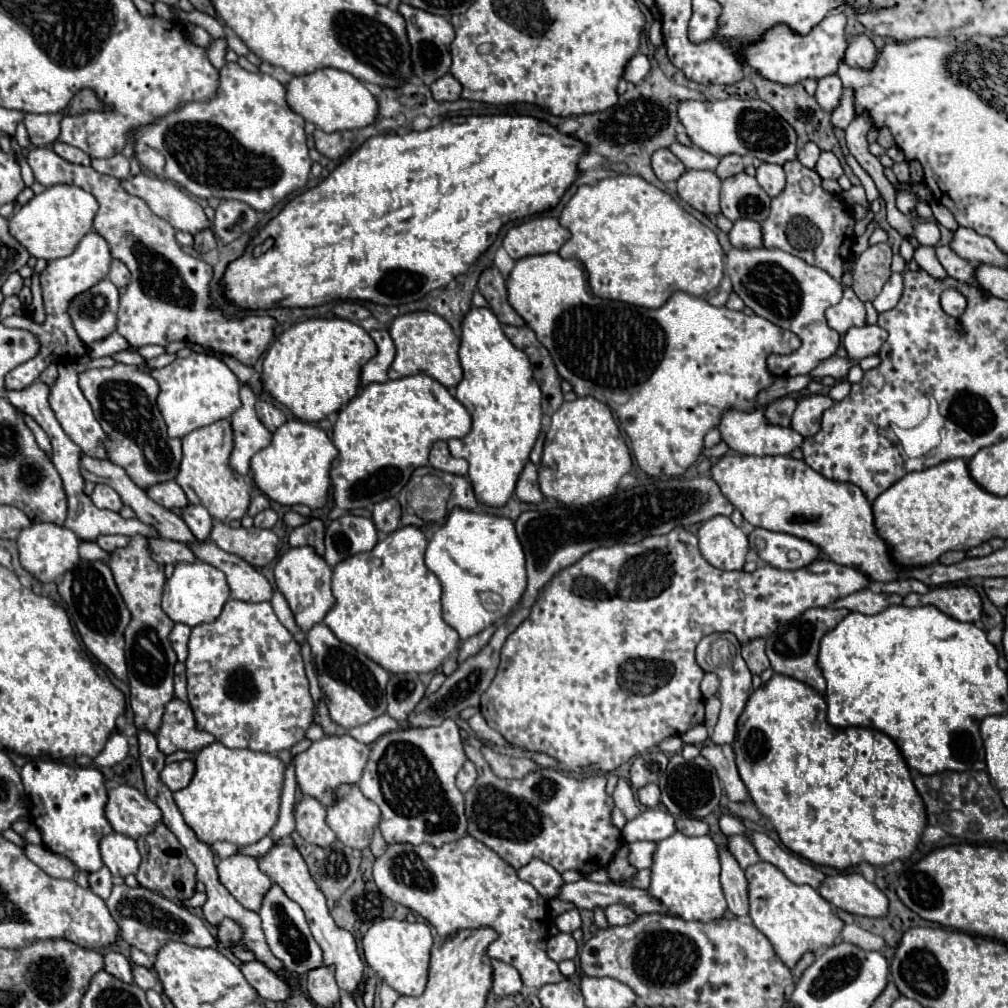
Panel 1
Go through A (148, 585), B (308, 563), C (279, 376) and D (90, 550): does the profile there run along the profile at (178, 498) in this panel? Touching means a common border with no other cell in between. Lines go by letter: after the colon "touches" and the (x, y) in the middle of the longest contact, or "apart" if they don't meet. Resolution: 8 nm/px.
A: apart
B: apart
C: apart
D: apart

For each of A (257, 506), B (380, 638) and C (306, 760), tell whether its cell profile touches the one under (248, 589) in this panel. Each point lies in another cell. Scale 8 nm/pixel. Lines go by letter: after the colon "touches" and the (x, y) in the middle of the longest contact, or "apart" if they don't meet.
A: apart
B: apart
C: apart

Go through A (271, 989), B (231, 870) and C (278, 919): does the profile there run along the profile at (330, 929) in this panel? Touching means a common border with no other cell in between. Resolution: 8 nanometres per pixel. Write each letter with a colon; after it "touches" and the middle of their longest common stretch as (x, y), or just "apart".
A: apart
B: touches (263, 870)
C: touches (304, 916)

